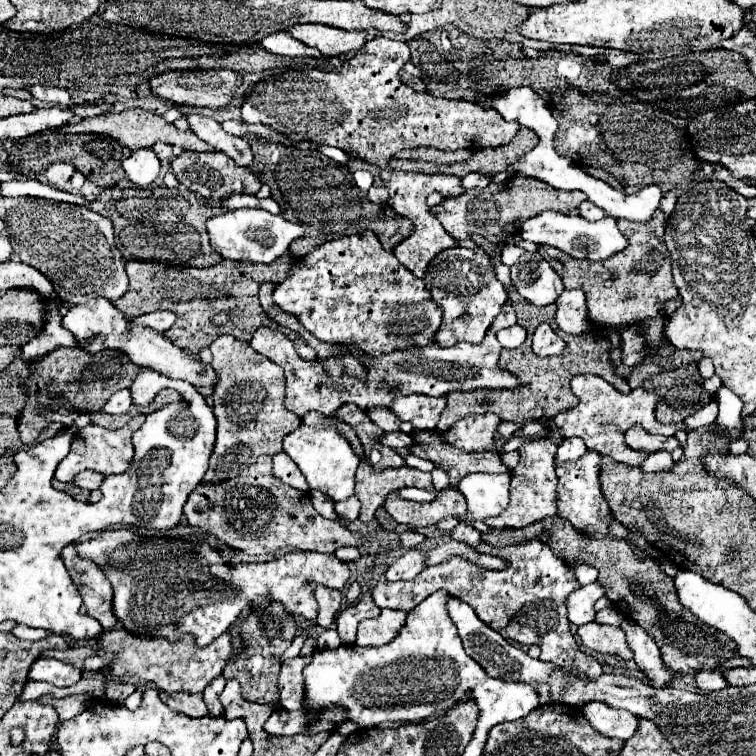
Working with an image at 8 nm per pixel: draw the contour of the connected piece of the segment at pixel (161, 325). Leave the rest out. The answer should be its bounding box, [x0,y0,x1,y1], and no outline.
[132,311,174,333]

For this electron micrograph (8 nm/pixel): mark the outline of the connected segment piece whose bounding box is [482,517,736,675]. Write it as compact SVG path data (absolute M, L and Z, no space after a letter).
M548 517L524 529L496 529L492 533L482 533L482 539L496 547L524 543L534 537L544 539L556 555L566 557L574 565L586 563L596 567L600 571L598 581L608 589L606 597L616 607L620 607L626 619L640 625L656 641L664 665L668 669L682 675L696 675L702 669L726 671L728 667L724 667L722 663L736 657L736 647L732 647L732 641L726 639L726 635L720 635L720 631L716 631L714 627L700 623L700 619L688 613L686 607L680 607L674 579L664 575L664 571L656 567L656 561L652 557L640 557L640 551L636 551L628 541L592 539L592 535L584 535L582 531L576 531L572 523L560 517Z

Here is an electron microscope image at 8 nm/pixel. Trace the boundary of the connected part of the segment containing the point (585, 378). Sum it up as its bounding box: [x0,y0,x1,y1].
[550,375,686,466]

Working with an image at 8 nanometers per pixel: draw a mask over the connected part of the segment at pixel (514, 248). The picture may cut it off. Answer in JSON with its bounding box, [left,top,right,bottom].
[501,245,524,266]

